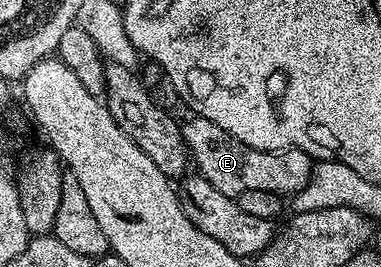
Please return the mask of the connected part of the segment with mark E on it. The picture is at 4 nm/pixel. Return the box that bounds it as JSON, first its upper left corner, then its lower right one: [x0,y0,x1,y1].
[182,116,314,199]

